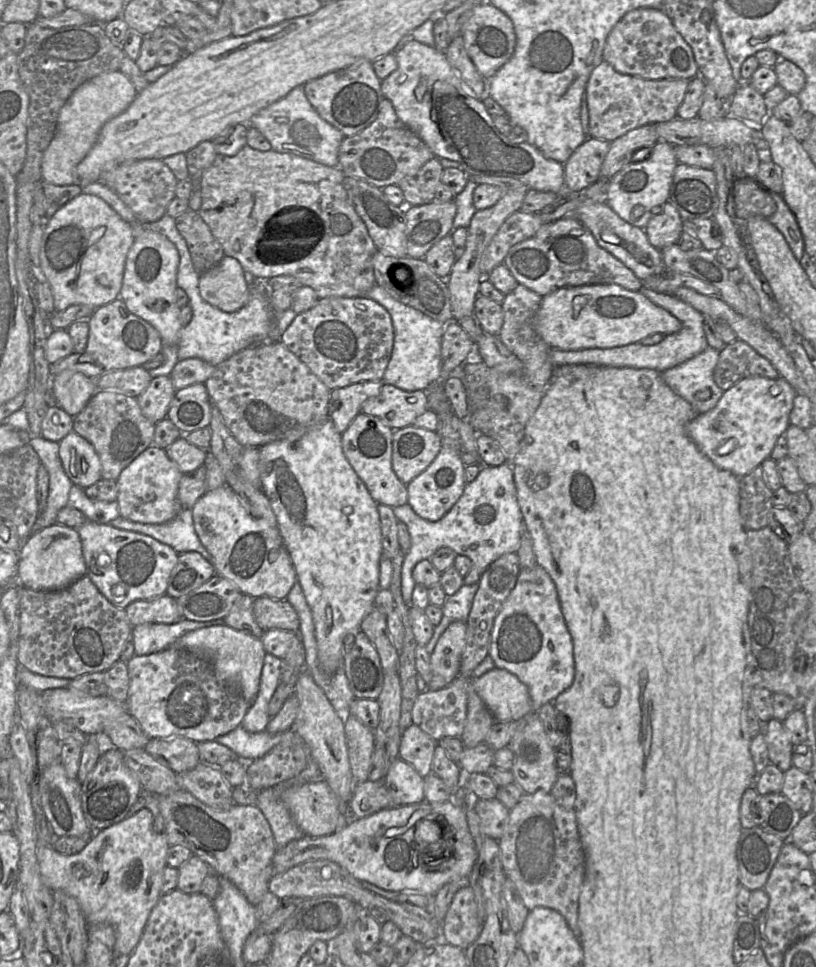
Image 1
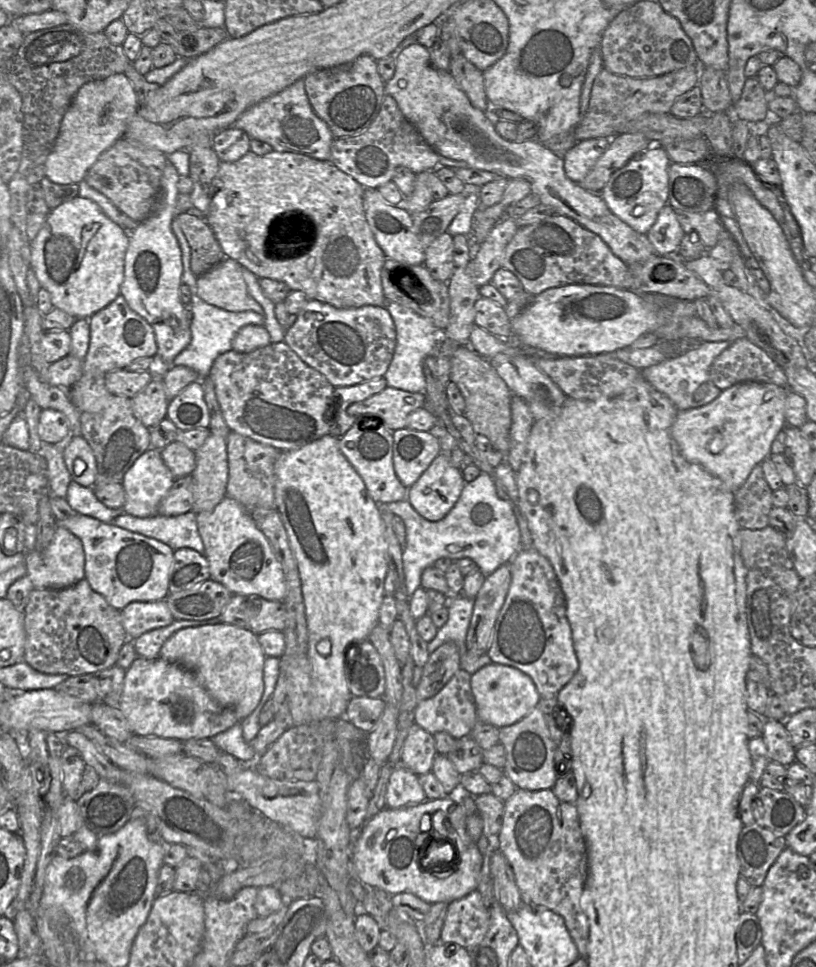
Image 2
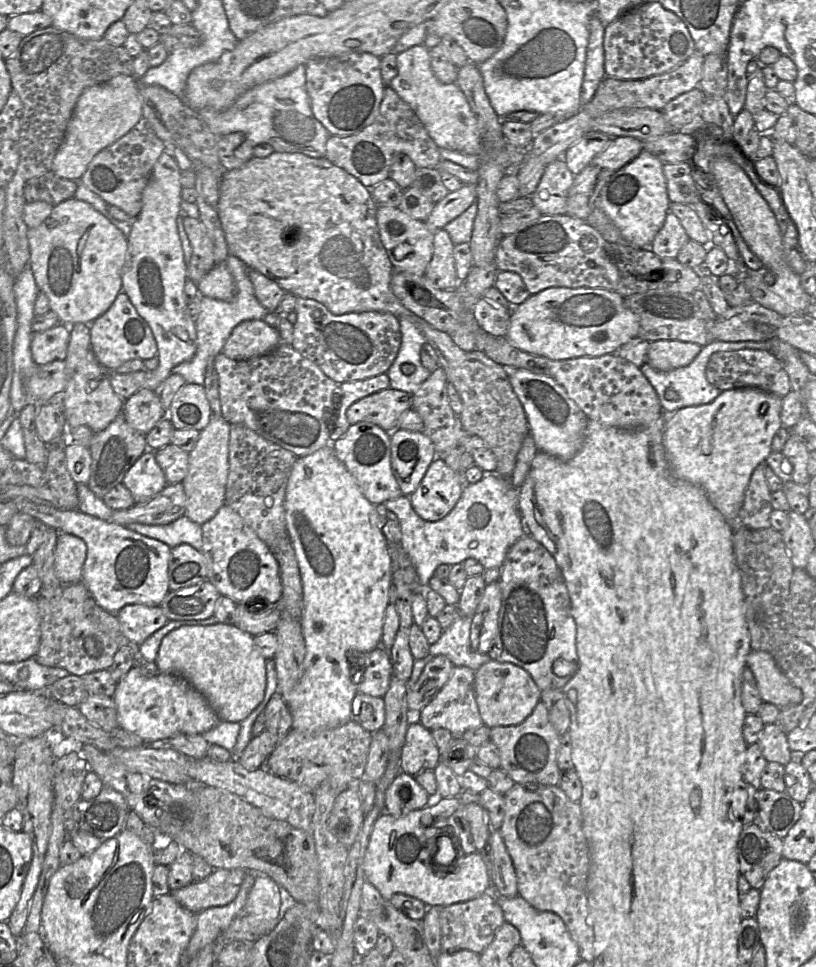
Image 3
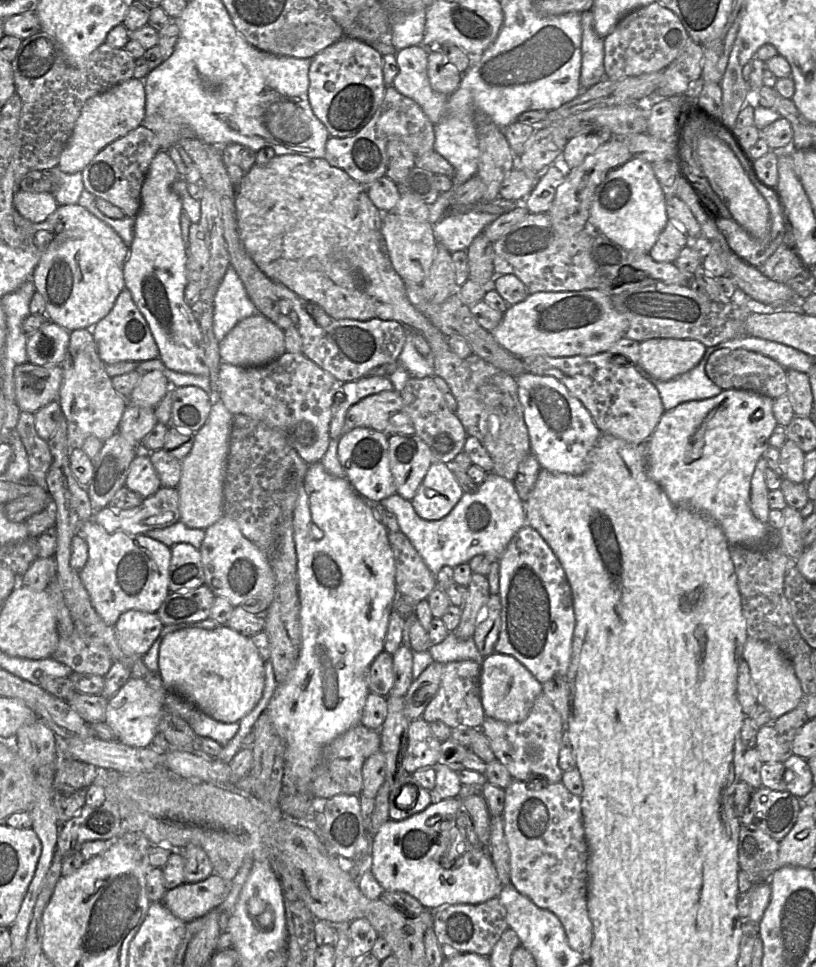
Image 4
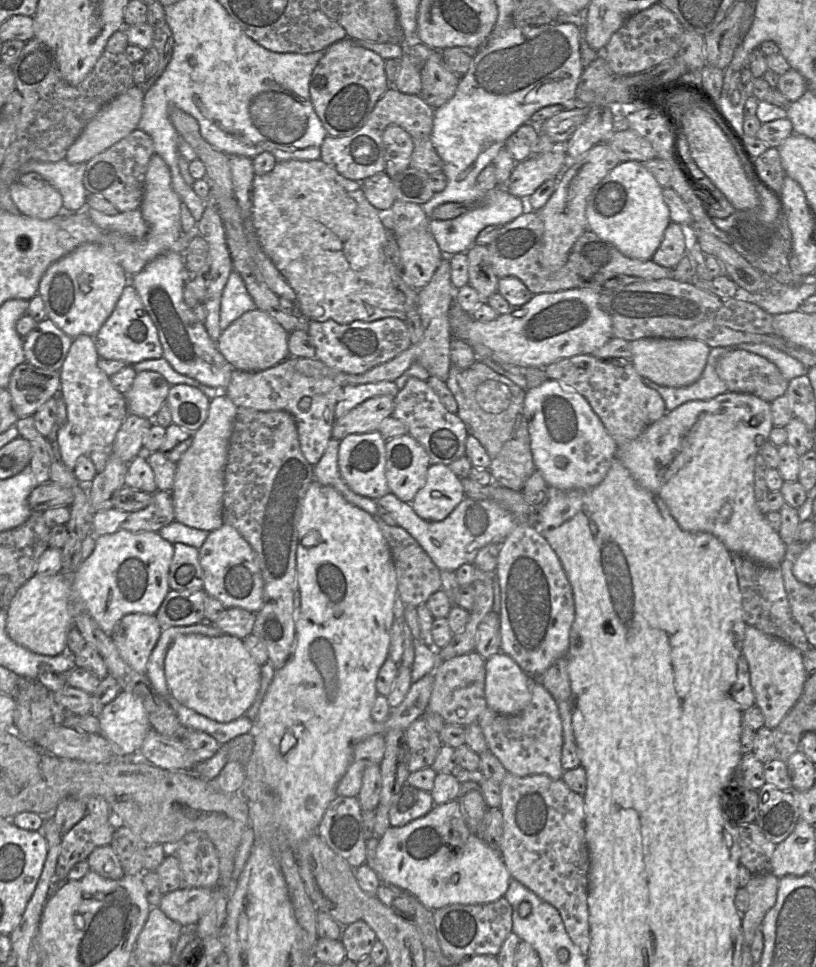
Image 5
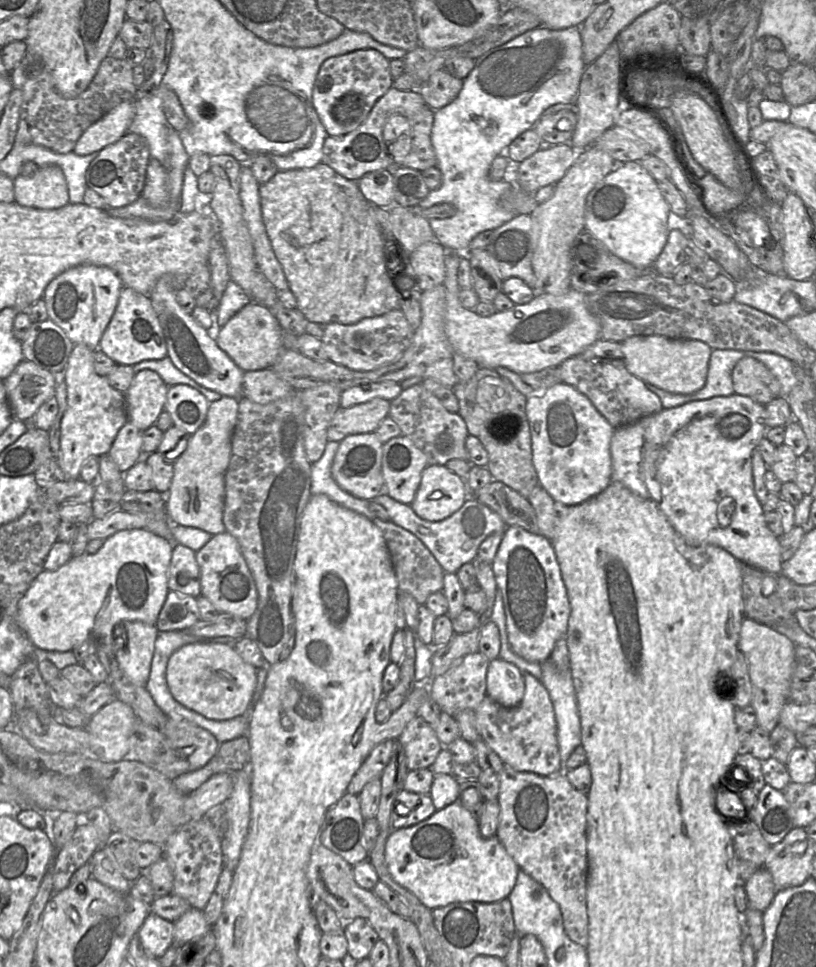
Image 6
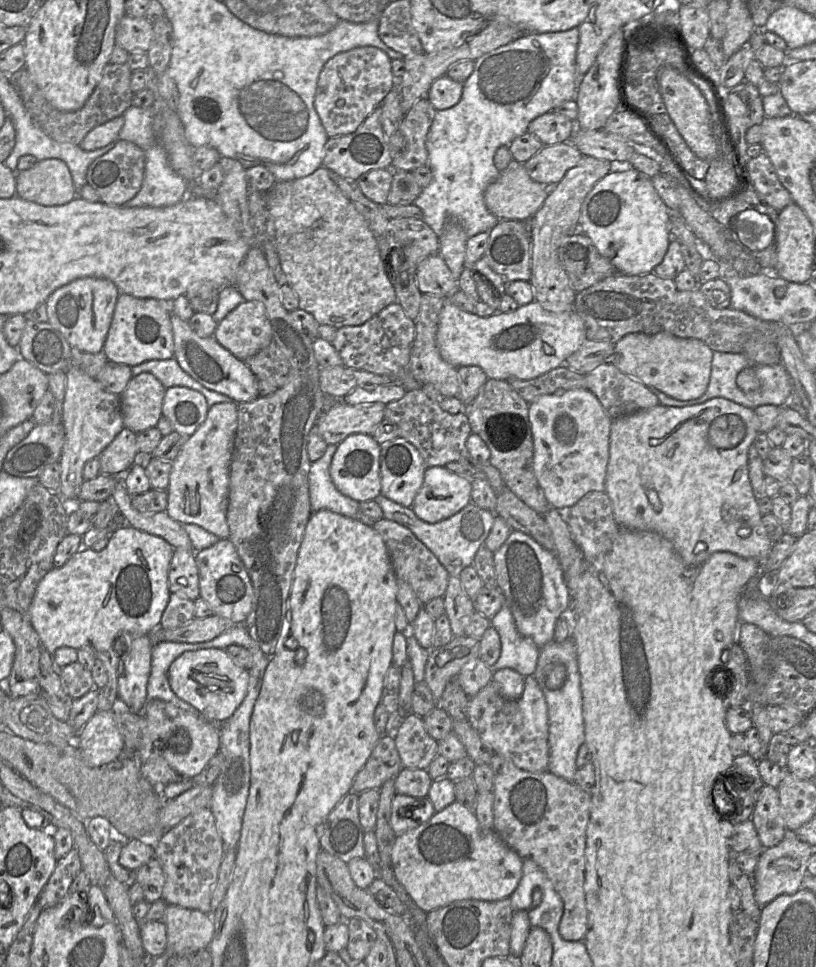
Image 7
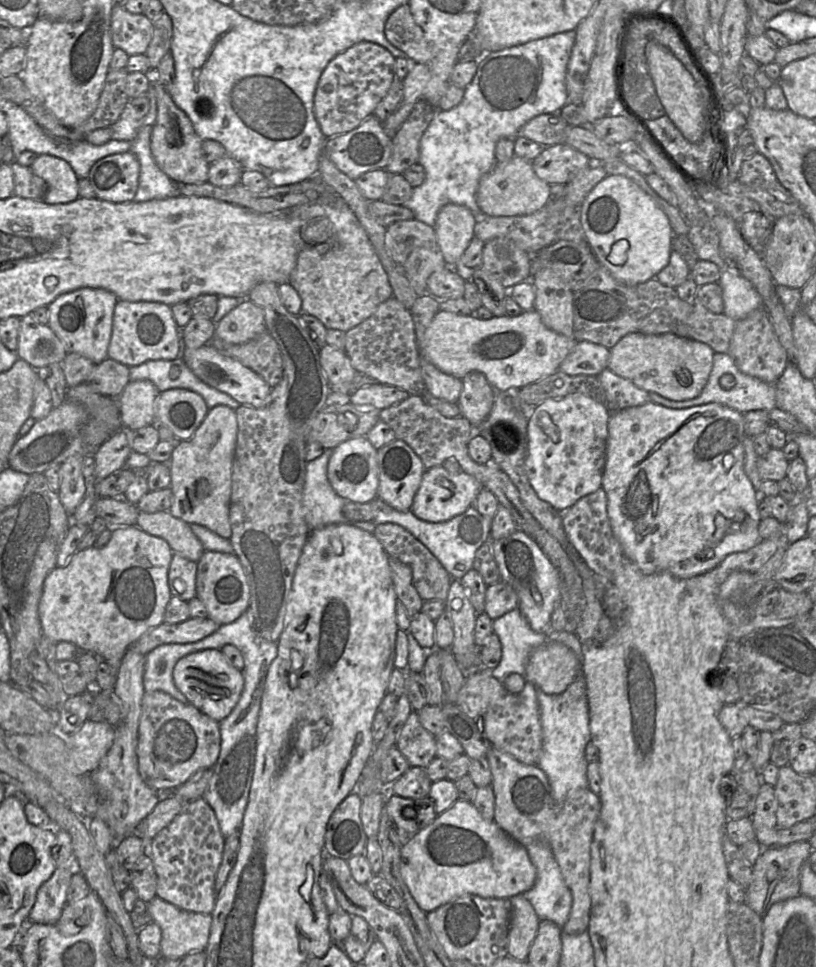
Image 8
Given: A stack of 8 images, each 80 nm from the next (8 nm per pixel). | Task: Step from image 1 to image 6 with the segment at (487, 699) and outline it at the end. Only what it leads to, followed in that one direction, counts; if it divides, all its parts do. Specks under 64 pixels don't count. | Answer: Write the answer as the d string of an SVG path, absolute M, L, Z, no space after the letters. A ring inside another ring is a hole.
M496 658L488 665L487 696L504 707L517 706L525 692L522 672L512 663Z

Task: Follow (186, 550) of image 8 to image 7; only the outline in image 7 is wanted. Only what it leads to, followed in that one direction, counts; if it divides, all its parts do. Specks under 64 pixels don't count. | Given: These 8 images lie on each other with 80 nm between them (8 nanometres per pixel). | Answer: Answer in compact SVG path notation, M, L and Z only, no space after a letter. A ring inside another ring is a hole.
M123 476L117 478L112 499L117 505L121 522L140 531L161 537L174 549L192 550L191 541L183 525L164 512L142 514L131 505L131 497L123 482Z

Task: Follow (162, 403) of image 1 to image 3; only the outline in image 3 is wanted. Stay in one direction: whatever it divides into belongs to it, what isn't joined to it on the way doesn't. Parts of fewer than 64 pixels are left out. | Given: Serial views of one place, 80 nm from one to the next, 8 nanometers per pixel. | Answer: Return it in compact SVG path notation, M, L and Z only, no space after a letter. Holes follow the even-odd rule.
M140 388L124 401L122 416L135 430L147 434L153 426L167 416L158 391Z

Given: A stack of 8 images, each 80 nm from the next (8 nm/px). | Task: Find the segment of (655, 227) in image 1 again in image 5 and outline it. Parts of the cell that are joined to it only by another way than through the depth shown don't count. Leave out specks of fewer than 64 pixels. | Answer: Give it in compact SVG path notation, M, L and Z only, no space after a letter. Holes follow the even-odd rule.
M671 221L652 260L660 266L673 269L686 253L687 241L681 227L679 224Z

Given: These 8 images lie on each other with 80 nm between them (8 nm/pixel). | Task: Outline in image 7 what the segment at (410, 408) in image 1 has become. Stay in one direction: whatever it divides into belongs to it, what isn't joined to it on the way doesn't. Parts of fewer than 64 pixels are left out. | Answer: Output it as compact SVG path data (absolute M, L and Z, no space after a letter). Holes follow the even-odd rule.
M335 401L317 421L318 430L327 445L338 445L353 434L372 434L385 418L383 403L349 405Z

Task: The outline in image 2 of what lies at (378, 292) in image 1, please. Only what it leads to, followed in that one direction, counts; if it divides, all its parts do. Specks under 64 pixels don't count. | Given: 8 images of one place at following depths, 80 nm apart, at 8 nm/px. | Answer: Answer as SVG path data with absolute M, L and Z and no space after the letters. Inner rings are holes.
M387 300L386 309L396 328L396 346L393 358L384 375L387 386L407 392L425 394L426 381L423 362L427 356L437 351L438 344L444 339L445 331L438 330L428 319L395 302Z

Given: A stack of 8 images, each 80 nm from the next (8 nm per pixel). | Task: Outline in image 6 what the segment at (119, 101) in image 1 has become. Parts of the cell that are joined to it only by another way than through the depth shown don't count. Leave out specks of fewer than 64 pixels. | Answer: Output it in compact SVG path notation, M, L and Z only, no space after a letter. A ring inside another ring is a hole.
M136 100L124 101L93 123L78 139L73 152L84 156L100 152L126 133L136 113Z

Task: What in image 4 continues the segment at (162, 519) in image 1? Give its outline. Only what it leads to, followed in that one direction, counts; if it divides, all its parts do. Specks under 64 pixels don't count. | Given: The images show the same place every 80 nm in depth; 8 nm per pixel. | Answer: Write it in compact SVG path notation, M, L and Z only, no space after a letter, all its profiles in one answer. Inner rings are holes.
M139 452L133 459L126 476L125 486L143 498L153 495L161 487L148 453Z

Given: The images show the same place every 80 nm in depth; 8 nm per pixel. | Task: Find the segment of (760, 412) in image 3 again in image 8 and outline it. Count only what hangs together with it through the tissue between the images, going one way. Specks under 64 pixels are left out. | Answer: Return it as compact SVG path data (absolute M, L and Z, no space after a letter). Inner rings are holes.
M651 400L640 406L610 413L602 488L607 495L607 512L613 533L625 558L633 562L642 573L668 572L676 578L691 578L712 570L729 554L746 552L761 541L758 531L761 520L758 510L760 494L754 489L744 471L744 439L747 436L743 414L719 403L672 409Z

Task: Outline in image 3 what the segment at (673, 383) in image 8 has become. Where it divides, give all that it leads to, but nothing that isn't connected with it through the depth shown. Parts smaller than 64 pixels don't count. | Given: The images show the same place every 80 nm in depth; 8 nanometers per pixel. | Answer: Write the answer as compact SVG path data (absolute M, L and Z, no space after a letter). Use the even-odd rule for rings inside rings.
M678 340L650 342L647 362L655 369L669 371L689 365L701 351L702 346Z

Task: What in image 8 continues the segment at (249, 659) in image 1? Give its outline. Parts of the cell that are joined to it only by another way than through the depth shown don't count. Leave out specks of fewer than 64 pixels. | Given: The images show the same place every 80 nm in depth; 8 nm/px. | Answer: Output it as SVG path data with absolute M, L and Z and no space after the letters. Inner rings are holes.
M204 649L180 658L174 665L173 682L189 704L216 722L226 718L237 704L242 689L242 671L233 667L220 649Z

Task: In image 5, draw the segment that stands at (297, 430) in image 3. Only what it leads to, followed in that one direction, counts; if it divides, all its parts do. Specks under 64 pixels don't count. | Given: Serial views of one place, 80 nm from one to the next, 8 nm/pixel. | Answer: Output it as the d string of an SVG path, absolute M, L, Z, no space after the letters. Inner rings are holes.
M286 358L261 371L249 372L233 369L231 379L223 393L237 407L257 411L283 410L290 413L296 422L301 452L307 462L314 466L322 457L332 438L334 411L341 398L342 387L329 378L313 378L301 374L291 364L291 358Z

